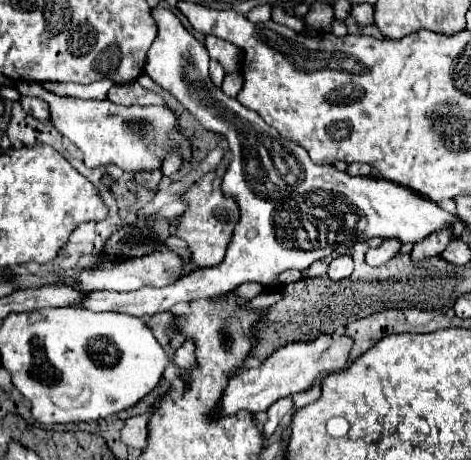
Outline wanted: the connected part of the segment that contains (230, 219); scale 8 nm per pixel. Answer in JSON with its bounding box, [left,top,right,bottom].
[176,174,238,266]

